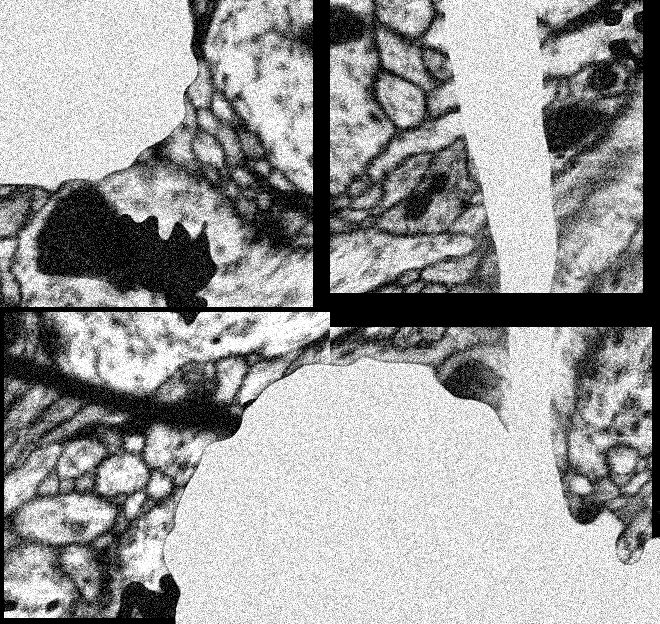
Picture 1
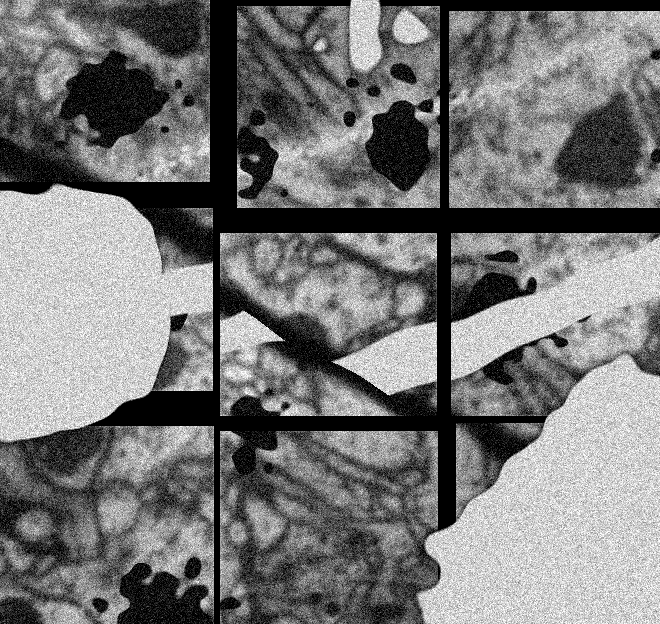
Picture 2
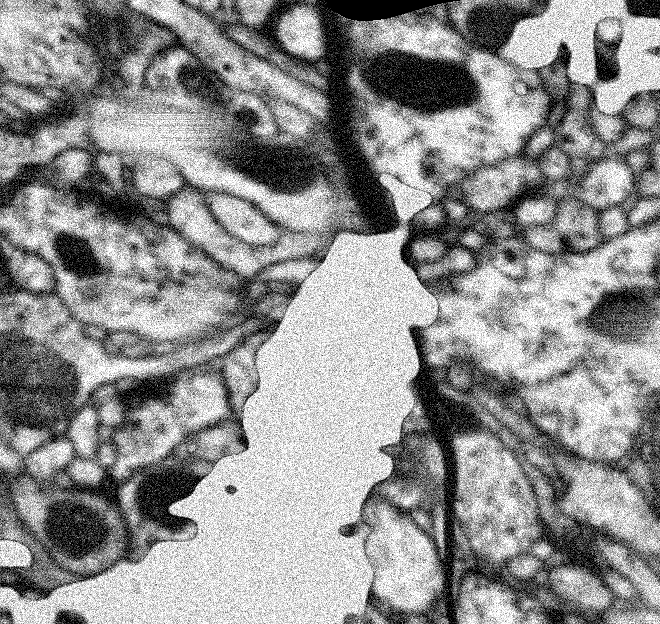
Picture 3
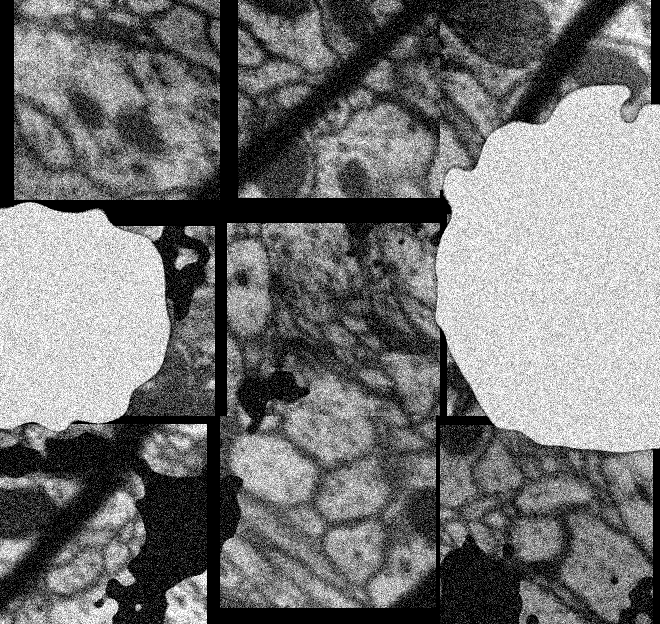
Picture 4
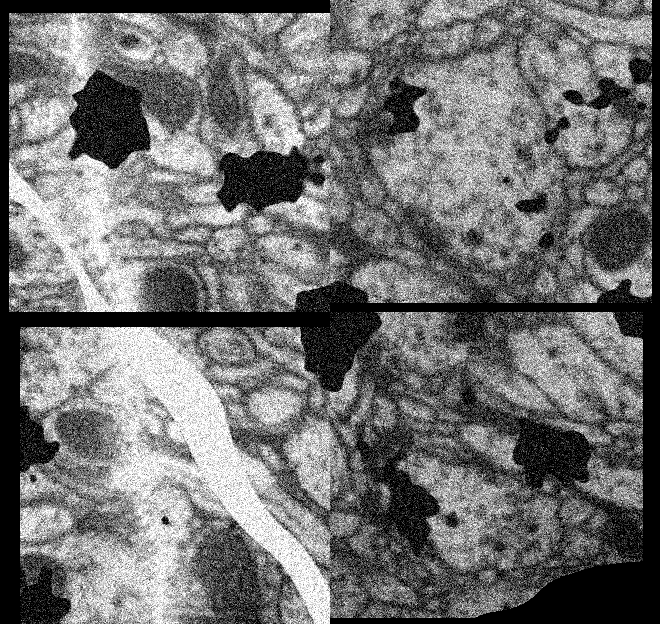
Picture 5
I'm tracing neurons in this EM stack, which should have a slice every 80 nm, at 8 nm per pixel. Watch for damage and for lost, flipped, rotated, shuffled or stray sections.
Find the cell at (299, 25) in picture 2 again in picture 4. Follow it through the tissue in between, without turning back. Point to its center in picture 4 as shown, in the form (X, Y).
(355, 552)

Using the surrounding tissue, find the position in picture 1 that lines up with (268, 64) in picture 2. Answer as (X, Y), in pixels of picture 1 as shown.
(432, 152)

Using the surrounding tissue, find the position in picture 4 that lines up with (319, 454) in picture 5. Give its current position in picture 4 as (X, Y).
(604, 575)

